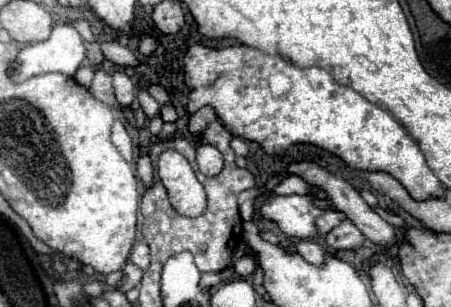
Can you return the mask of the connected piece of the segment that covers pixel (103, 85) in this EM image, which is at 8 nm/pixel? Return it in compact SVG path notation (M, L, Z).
M98 70L96 76L94 76L94 82L90 86L90 92L104 104L108 106L114 106L114 108L120 108L120 104L116 102L114 98L114 90L112 90L112 76L106 74L104 70Z

